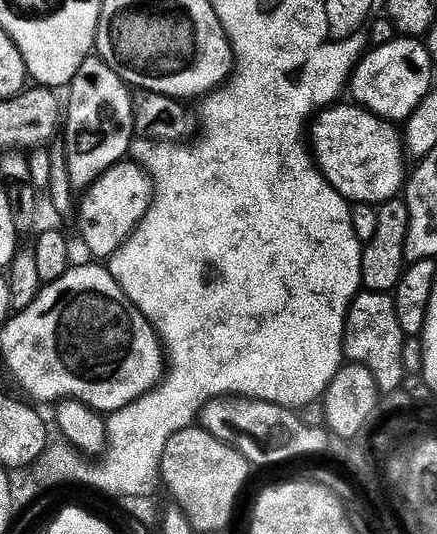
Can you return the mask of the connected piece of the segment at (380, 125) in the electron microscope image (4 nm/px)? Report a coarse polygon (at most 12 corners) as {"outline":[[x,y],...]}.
{"outline":[[356,103],[311,125],[321,174],[376,207],[407,181],[398,126]]}

